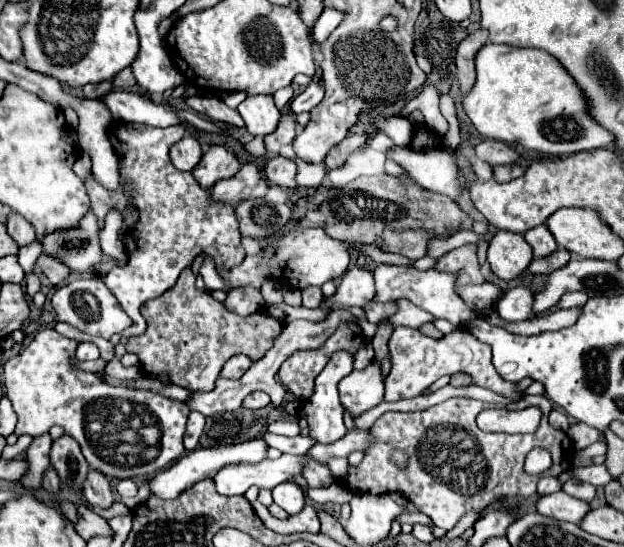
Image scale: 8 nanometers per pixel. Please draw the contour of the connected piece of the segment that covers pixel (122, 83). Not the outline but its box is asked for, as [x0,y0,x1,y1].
[113,67,137,89]

